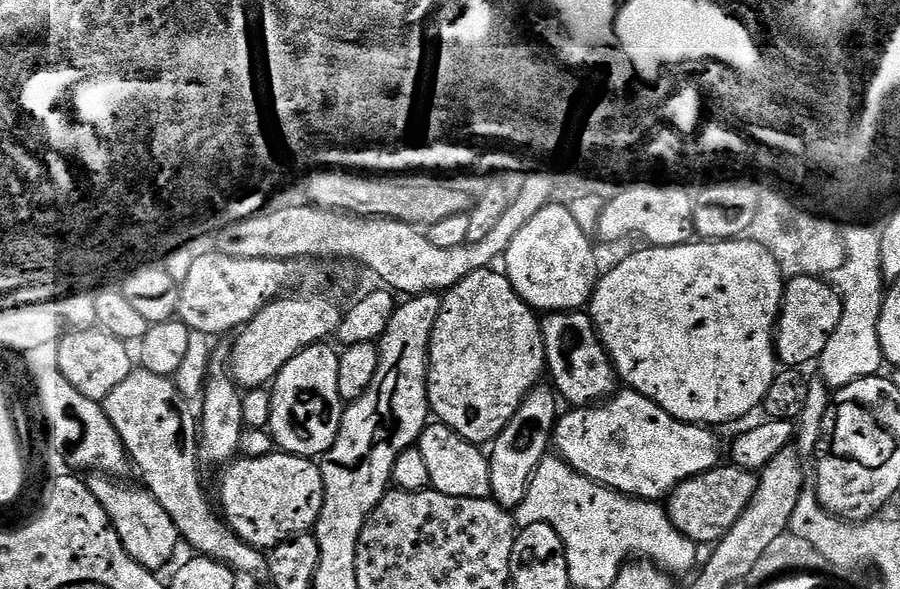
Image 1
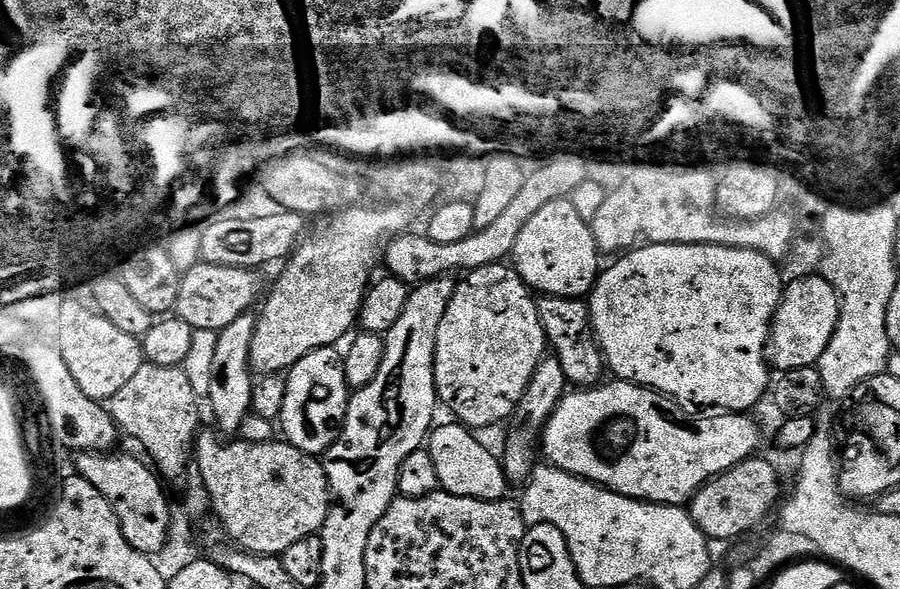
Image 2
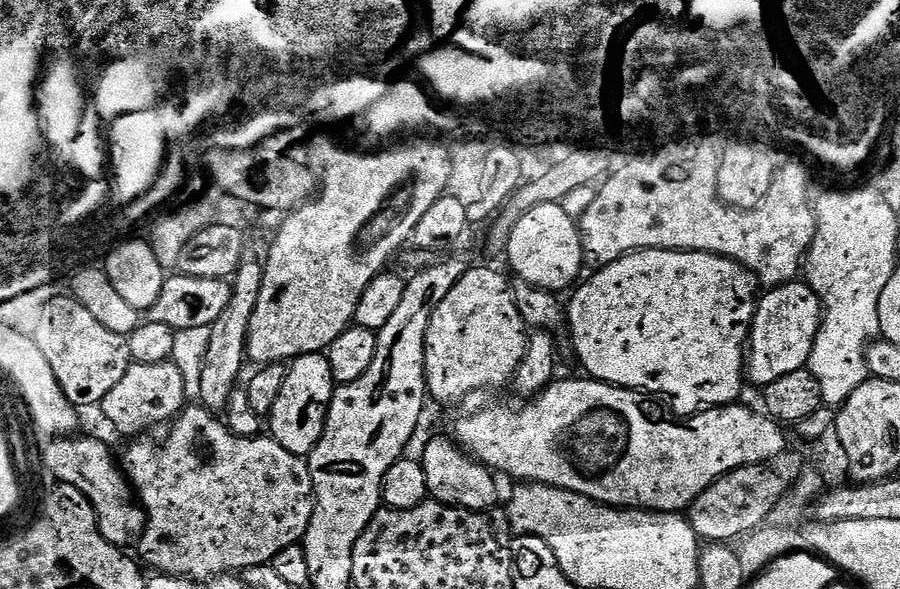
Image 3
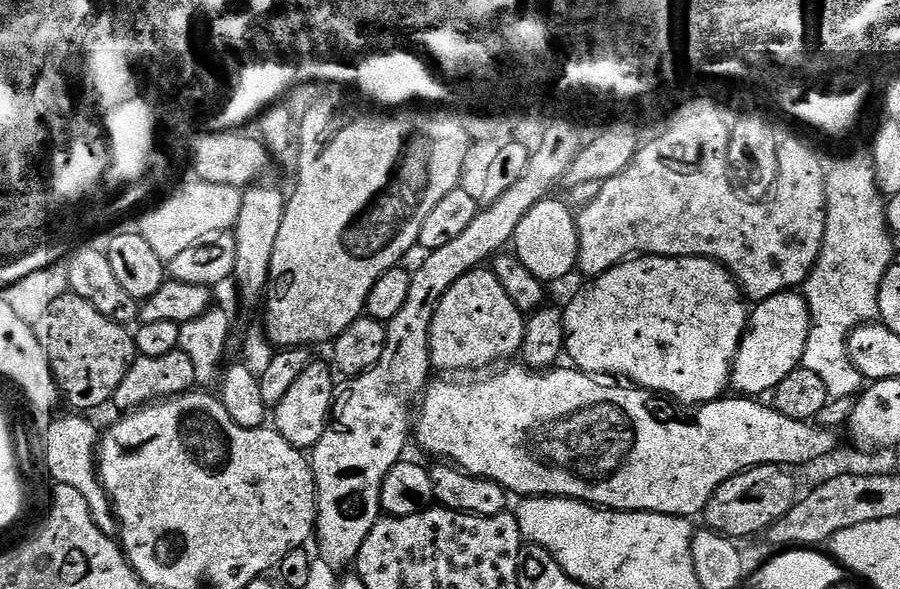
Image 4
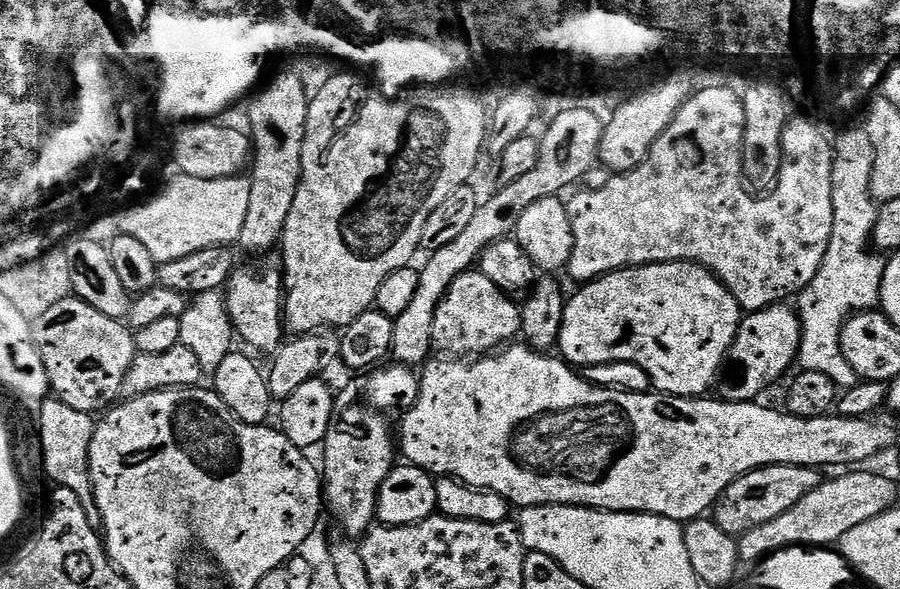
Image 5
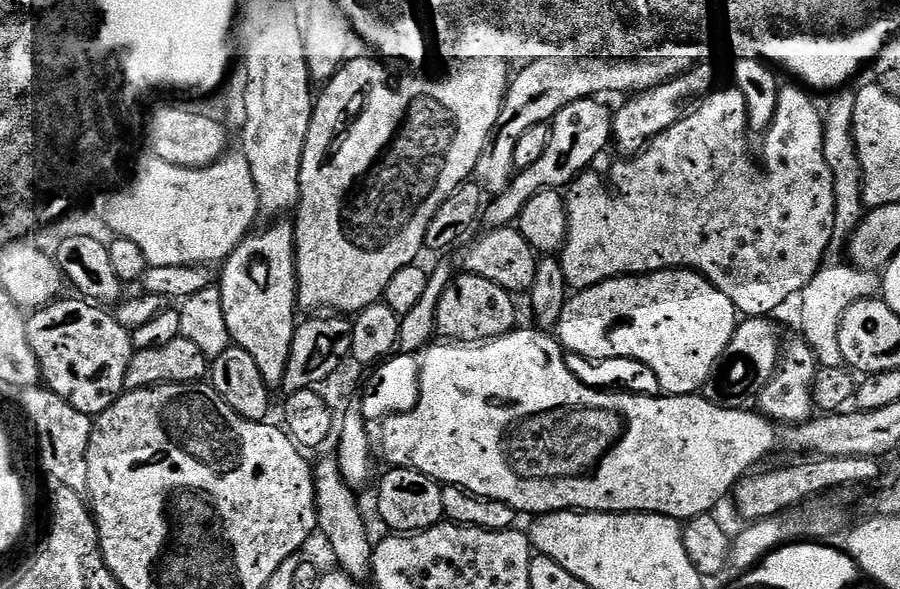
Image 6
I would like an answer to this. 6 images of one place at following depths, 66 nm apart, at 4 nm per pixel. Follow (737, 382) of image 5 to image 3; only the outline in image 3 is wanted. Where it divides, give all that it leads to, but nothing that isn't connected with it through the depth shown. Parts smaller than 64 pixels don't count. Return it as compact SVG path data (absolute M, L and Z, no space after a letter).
M789 282L778 284L767 289L759 297L756 305L756 316L752 319L750 333L750 351L746 356L746 376L759 386L778 382L786 374L807 365L818 338L822 305L820 295L812 288L811 283Z

